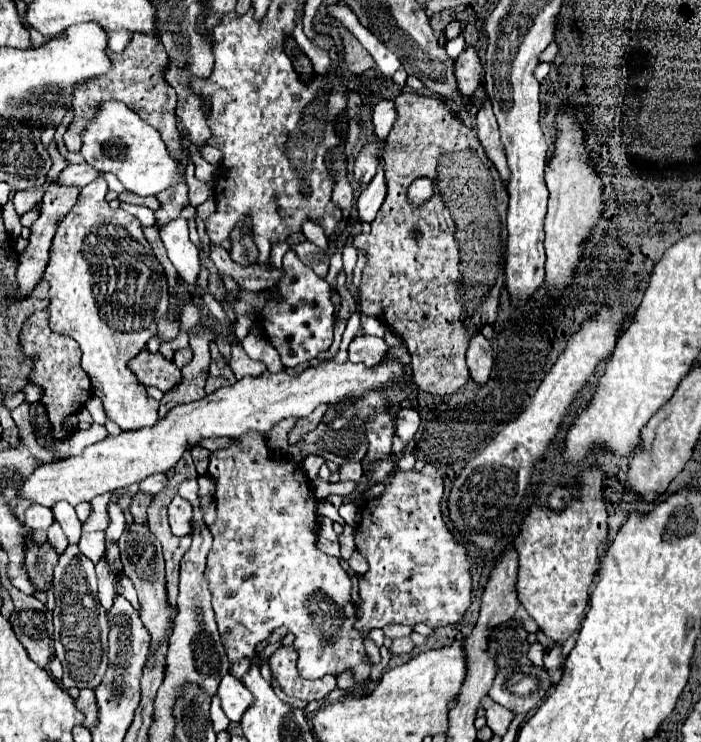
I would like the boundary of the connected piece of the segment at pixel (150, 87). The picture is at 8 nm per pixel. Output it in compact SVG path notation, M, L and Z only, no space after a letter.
M134 35L132 43L122 53L108 53L108 55L114 63L114 69L110 73L102 75L100 79L92 79L84 85L76 85L76 89L74 89L72 103L74 103L76 113L74 113L74 119L68 127L68 131L64 133L64 143L66 143L68 151L80 149L80 117L88 117L88 113L92 113L92 109L96 109L96 105L102 105L104 101L122 101L124 105L128 105L134 113L140 115L140 119L144 119L148 125L152 125L156 131L160 131L160 135L170 151L178 151L182 135L178 133L176 121L174 121L176 91L160 75L166 59L168 59L160 41L156 41L148 35Z

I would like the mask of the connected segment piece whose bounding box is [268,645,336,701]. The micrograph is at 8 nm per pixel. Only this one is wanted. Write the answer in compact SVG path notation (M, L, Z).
M292 645L280 647L268 659L272 677L278 681L280 689L288 697L296 697L302 701L320 701L324 699L326 693L330 693L336 687L336 675L324 675L322 679L316 681L308 681L300 677L296 669L296 661L298 661L298 653Z

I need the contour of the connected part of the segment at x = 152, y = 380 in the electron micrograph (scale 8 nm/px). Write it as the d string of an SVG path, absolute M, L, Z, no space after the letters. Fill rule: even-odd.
M142 349L136 357L132 357L132 361L128 361L128 367L132 369L140 383L154 385L160 391L172 389L182 379L180 369L172 361L168 361L160 351L150 353Z

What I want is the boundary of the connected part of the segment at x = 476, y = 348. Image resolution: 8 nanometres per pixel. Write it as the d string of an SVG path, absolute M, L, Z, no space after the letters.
M478 331L466 347L466 363L470 367L470 377L476 383L486 383L494 365L494 357L492 357L492 347L490 341Z

